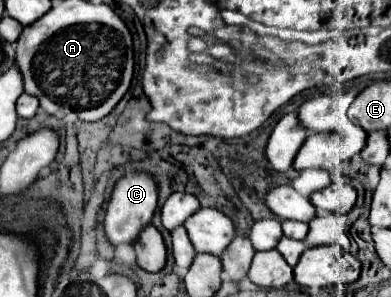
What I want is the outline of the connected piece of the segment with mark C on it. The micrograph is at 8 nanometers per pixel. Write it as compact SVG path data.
M127 172L123 174L111 192L111 200L107 204L105 212L105 234L111 240L111 244L121 244L121 242L133 242L139 236L139 230L143 230L153 212L157 208L157 182L149 172Z

